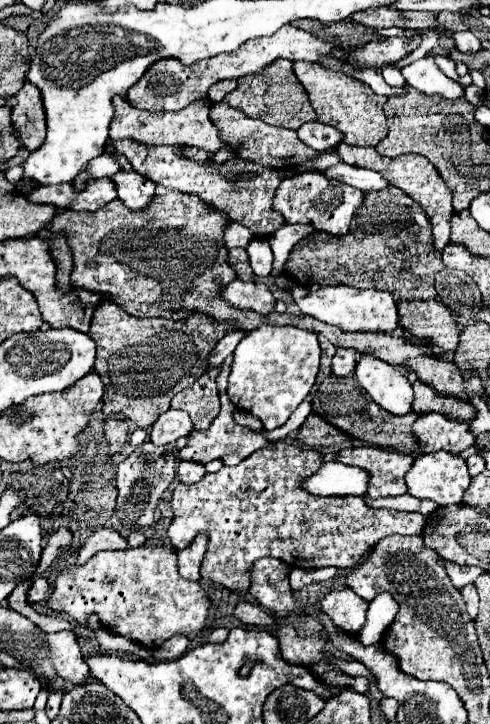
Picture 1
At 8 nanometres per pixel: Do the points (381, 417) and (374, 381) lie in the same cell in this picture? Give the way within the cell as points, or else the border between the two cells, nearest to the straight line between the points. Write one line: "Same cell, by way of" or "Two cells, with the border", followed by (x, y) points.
Two cells, with the border (377, 407), (381, 407), (383, 410), (391, 412), (391, 414), (394, 414), (395, 416), (406, 416), (408, 413), (411, 413), (412, 411)

